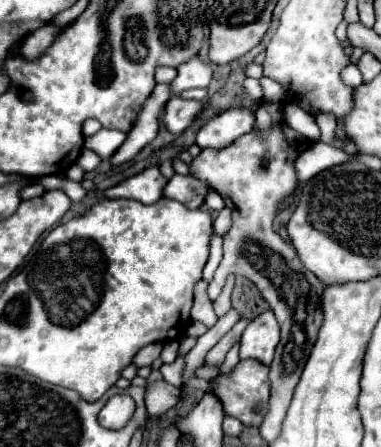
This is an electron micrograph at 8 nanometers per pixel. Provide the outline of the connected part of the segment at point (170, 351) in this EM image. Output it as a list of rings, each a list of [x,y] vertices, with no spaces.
[[[170,341],[170,343],[166,343],[164,349],[162,349],[162,355],[160,355],[162,363],[174,363],[174,359],[176,359],[176,355],[178,355],[178,347],[180,347],[178,341]]]

